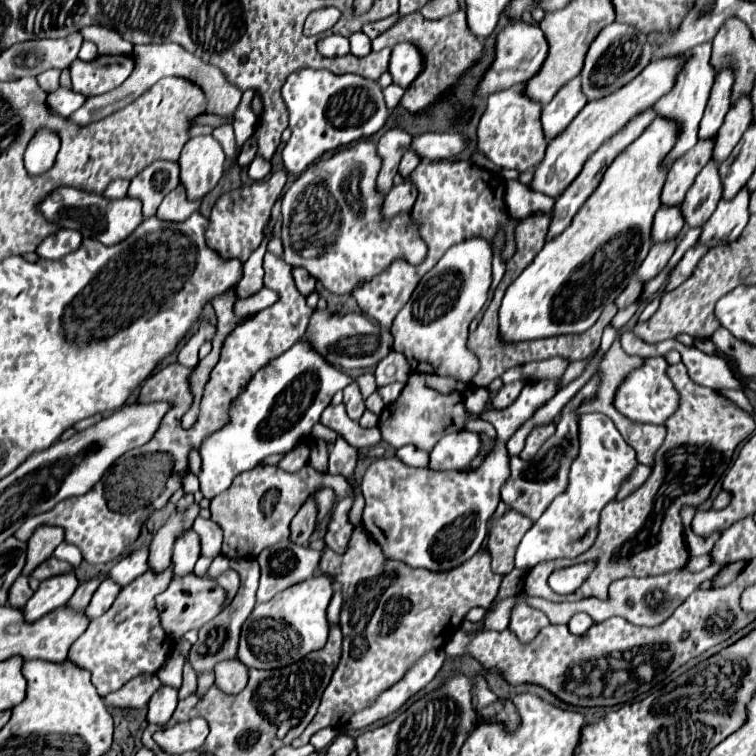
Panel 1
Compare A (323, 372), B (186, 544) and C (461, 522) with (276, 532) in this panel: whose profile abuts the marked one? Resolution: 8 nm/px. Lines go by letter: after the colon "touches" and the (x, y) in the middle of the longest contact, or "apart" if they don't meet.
A: touches (234, 479)
B: apart
C: touches (364, 505)

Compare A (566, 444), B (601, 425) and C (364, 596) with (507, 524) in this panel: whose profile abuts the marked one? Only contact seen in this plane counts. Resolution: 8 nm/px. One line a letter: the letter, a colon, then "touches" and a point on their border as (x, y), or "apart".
A: touches (522, 514)
B: touches (519, 542)
C: touches (490, 565)

